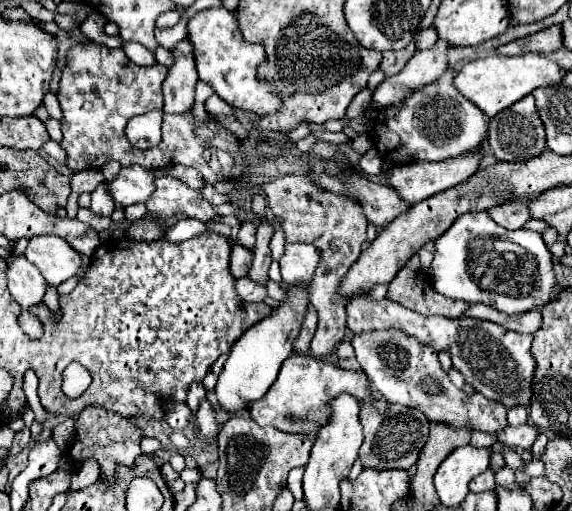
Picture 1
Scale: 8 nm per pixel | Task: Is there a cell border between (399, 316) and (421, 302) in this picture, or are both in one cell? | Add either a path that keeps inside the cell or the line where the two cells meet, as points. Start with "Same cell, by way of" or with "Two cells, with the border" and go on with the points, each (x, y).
Two cells, with the border (386, 298), (395, 301), (395, 303), (400, 303), (403, 307), (412, 309), (425, 317), (443, 316), (459, 319), (459, 317), (465, 314)

